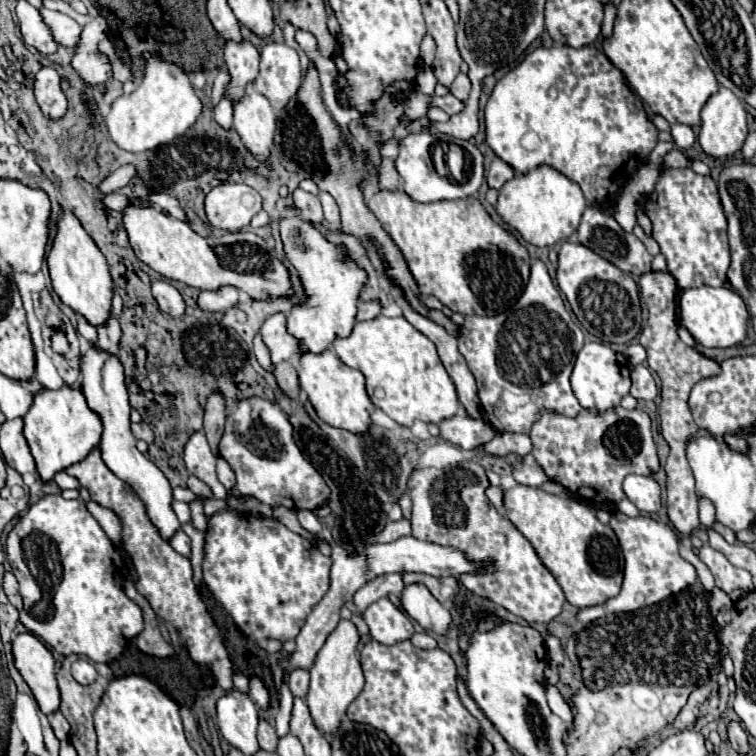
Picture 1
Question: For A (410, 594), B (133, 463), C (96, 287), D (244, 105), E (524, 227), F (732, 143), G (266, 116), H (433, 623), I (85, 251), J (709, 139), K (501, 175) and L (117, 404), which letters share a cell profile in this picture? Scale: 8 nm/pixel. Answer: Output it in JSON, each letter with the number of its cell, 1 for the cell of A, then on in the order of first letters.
{"A":1,"B":2,"C":3,"D":4,"E":5,"F":6,"G":4,"H":1,"I":3,"J":6,"K":7,"L":2}

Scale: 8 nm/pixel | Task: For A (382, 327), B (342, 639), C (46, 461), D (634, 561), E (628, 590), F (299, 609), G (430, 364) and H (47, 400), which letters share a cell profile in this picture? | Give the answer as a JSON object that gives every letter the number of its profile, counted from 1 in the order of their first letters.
{"A":1,"B":2,"C":3,"D":4,"E":4,"F":5,"G":1,"H":3}

